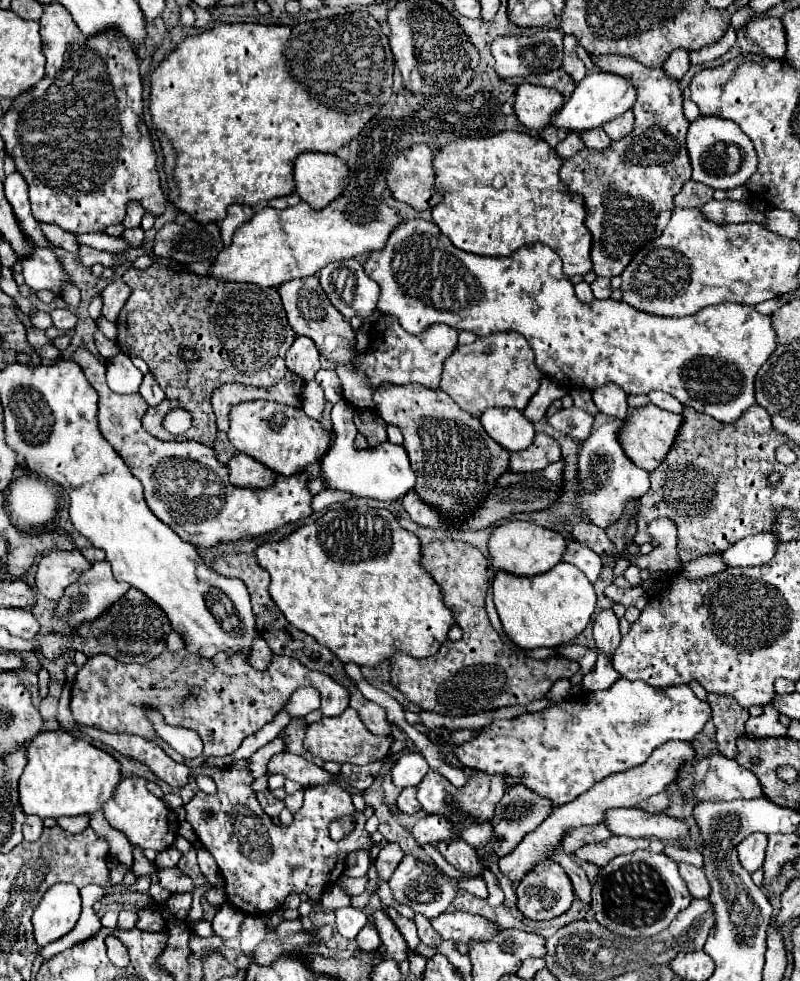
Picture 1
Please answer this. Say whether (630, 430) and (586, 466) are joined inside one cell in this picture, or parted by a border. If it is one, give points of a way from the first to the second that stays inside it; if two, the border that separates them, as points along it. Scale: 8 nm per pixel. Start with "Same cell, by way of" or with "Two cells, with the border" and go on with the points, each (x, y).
Two cells, with the border (623, 420), (623, 424), (618, 432), (619, 443), (625, 455), (637, 467), (645, 469), (650, 474)

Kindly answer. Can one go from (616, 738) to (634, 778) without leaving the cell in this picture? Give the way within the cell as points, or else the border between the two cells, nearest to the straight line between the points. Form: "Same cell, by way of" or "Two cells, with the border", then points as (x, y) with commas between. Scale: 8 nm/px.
Two cells, with the border (594, 785), (600, 783), (603, 779), (609, 778), (609, 775), (628, 771), (641, 763), (645, 763), (652, 755), (652, 752), (662, 744)

